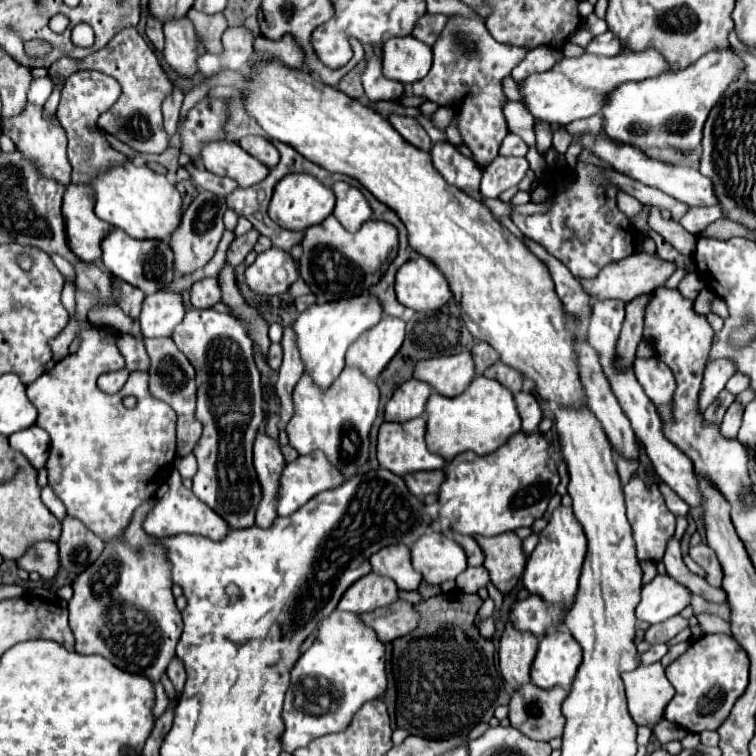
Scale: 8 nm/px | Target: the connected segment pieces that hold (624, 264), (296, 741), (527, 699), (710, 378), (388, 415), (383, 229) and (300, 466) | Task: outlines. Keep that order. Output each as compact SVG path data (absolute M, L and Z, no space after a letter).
M637 252L631 254L629 258L611 262L607 266L601 268L601 272L595 278L589 280L579 280L583 290L593 298L593 300L623 300L625 304L631 302L633 298L641 296L641 294L653 294L655 288L663 286L665 280L669 278L677 270L677 266L673 262L665 262L661 258L657 258L655 254L645 254L645 252Z
M335 610L325 618L313 644L291 670L291 686L283 706L285 732L281 736L281 744L285 752L293 754L297 748L307 746L319 736L341 732L349 726L361 704L375 700L385 692L385 646L377 642L373 630L361 626L357 618L359 616L355 614L341 614Z
M533 684L521 686L509 702L511 726L525 736L541 742L559 738L565 728L565 716L561 704L569 692L567 690L541 690Z
M725 358L707 364L705 376L703 376L703 386L701 386L701 392L699 392L699 412L705 412L713 404L713 400L725 388L727 380L733 374L735 374L733 362L725 360Z
M411 378L403 382L385 406L385 420L407 422L421 416L425 412L425 404L431 392L431 386L421 380Z
M329 216L325 222L305 230L305 238L301 242L303 254L299 258L299 276L323 302L367 294L397 258L397 236L397 228L383 220L369 220L359 232L351 234L339 224L335 216Z
M317 450L307 456L299 456L295 462L287 464L277 490L277 514L291 516L303 504L307 504L319 492L337 488L343 478L325 462L325 456Z

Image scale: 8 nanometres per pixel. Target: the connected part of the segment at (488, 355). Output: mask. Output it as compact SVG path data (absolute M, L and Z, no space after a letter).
M485 342L475 344L471 354L473 354L473 360L475 360L475 374L477 376L481 376L491 364L495 364L499 360L499 354Z

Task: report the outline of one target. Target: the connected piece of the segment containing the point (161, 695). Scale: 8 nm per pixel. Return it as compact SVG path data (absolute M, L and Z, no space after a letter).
M157 684L157 686L155 686L155 706L153 706L153 716L159 718L159 716L165 712L165 708L167 708L167 696L165 696L165 692L163 692L163 686Z

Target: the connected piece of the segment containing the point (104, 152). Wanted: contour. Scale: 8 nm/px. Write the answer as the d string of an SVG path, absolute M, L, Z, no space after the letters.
M83 70L73 74L63 90L61 90L61 102L57 110L57 118L67 132L69 138L69 162L73 166L73 178L71 182L75 184L89 184L89 178L93 178L93 170L99 170L101 166L109 166L109 162L123 162L125 156L109 146L105 136L97 130L97 118L103 110L109 110L113 102L119 98L121 86L115 78L105 76L101 72L93 70Z

